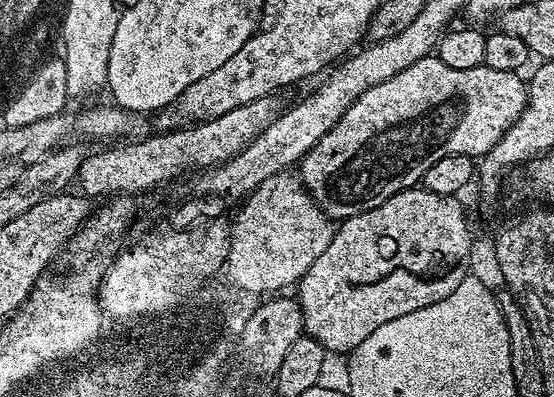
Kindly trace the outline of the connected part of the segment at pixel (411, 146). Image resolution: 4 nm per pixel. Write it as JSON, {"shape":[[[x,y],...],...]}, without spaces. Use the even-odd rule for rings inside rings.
{"shape":[[[435,54],[421,58],[417,62],[413,62],[413,66],[409,66],[409,70],[401,70],[401,74],[393,74],[393,78],[389,78],[389,82],[381,82],[381,86],[373,86],[369,90],[365,90],[365,94],[361,94],[361,98],[357,98],[357,102],[353,102],[353,106],[349,106],[349,110],[345,110],[345,114],[337,124],[321,138],[321,142],[317,142],[314,150],[306,152],[302,160],[299,161],[297,172],[301,177],[301,183],[311,193],[311,199],[318,204],[319,209],[332,222],[342,222],[365,210],[373,210],[377,206],[381,206],[381,202],[385,202],[385,198],[389,198],[401,190],[416,187],[422,181],[425,170],[429,170],[429,166],[433,166],[433,162],[441,162],[441,158],[446,156],[482,158],[489,150],[493,150],[493,146],[503,137],[504,130],[517,120],[523,112],[523,107],[527,105],[527,84],[524,77],[523,80],[521,77],[519,72],[498,72],[486,67],[473,70],[453,70],[453,66],[445,66],[445,62],[441,62],[438,55]]]}

